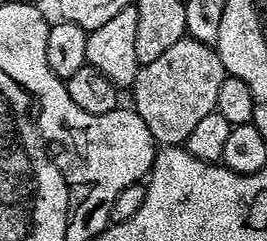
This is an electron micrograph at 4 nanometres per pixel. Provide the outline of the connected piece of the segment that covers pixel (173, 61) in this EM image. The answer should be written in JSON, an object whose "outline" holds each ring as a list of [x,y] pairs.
{"outline":[[[185,37],[177,41],[177,45],[165,49],[161,57],[142,64],[135,78],[135,83],[129,88],[129,95],[133,102],[133,110],[149,125],[149,133],[159,145],[186,144],[189,132],[202,121],[217,105],[217,93],[221,90],[221,81],[224,77],[221,57],[215,52],[210,43],[202,43],[196,39]]]}

